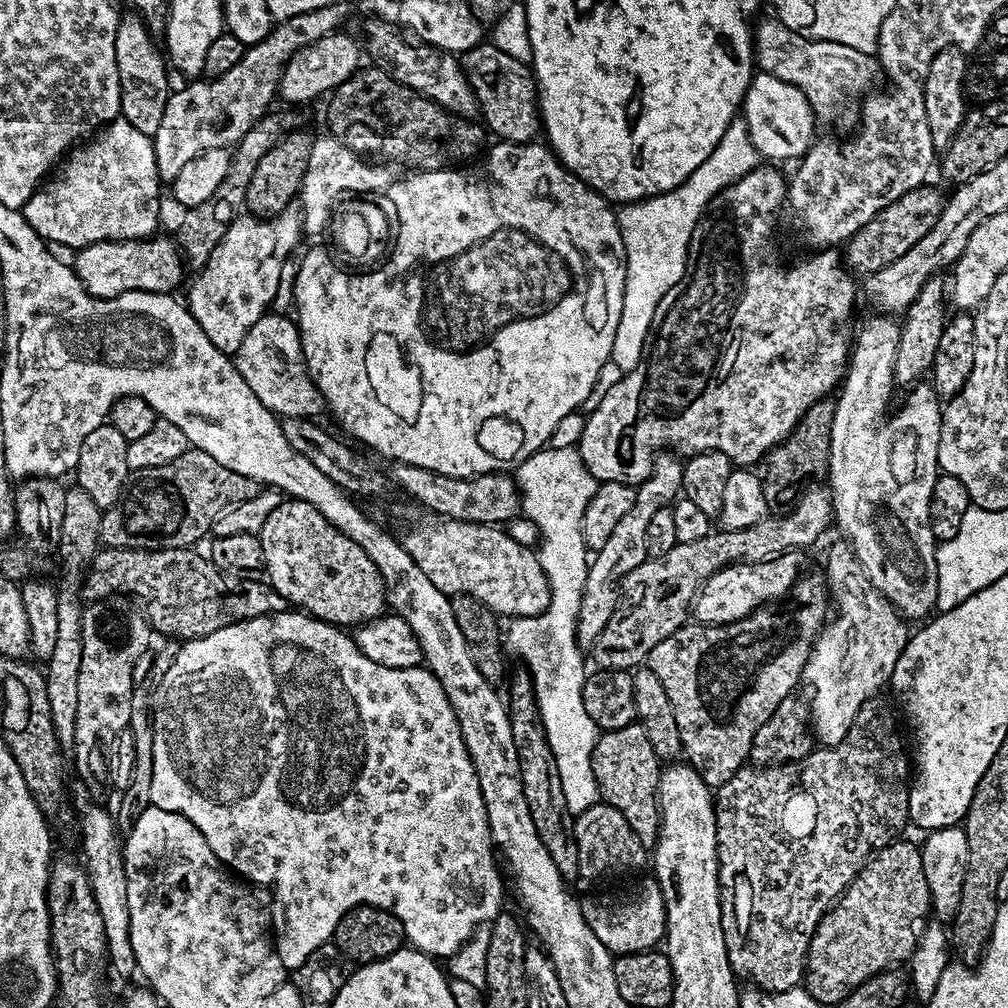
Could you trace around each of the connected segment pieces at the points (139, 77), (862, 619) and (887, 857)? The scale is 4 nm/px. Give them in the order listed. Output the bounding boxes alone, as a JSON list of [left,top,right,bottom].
[[116,19,170,137],[802,542,910,746],[802,838,932,1006]]

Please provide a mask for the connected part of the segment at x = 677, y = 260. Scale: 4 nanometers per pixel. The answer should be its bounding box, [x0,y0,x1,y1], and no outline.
[611,146,745,374]

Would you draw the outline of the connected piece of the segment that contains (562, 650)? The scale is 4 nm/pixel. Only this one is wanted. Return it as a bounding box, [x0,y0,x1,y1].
[506,448,598,814]

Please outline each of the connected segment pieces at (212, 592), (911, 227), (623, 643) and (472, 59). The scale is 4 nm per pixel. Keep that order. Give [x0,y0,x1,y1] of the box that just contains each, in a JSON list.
[[82,547,290,642],[844,186,946,276],[590,482,833,670],[462,42,541,144]]

